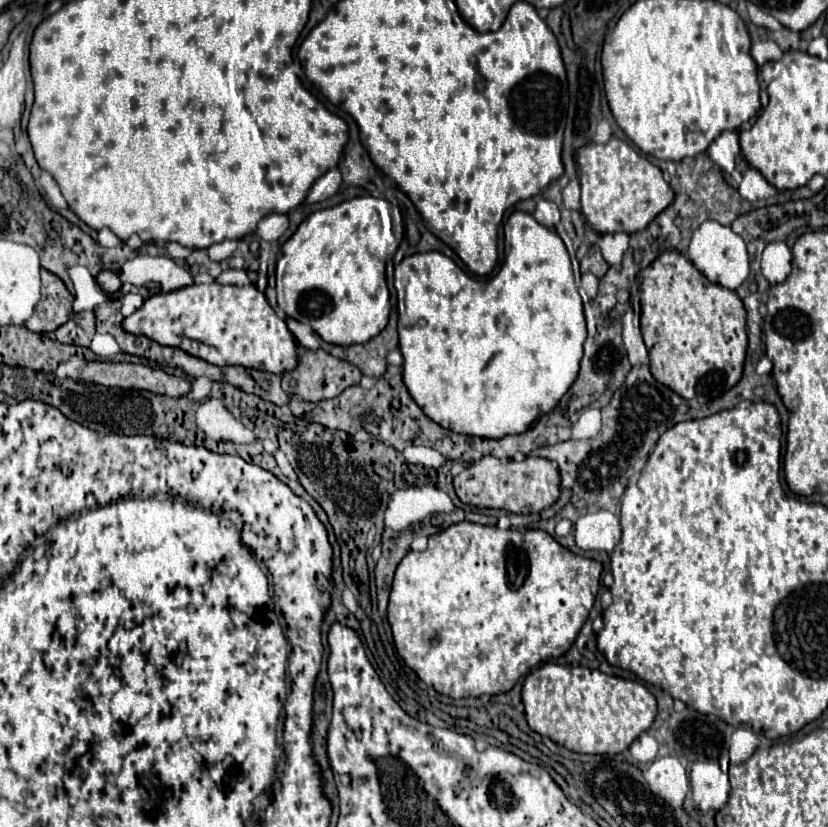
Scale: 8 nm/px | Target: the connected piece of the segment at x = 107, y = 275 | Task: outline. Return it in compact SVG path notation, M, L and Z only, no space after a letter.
M103 269L99 275L97 275L97 283L99 287L105 291L105 293L117 293L121 289L121 279L117 273L113 271L107 271Z

